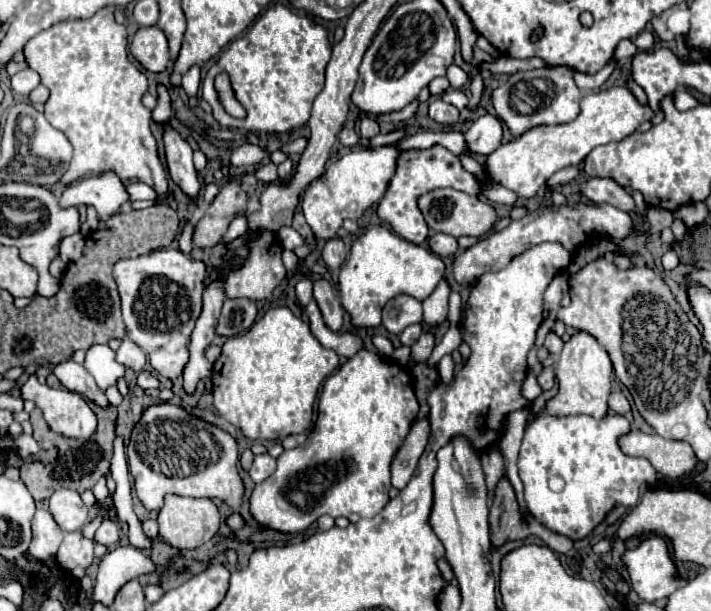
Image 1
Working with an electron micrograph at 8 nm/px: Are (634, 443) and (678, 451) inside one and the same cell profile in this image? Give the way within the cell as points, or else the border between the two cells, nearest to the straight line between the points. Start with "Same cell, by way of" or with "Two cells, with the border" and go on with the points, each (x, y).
Same cell, by way of (656, 449)

